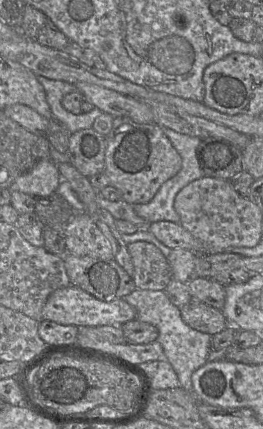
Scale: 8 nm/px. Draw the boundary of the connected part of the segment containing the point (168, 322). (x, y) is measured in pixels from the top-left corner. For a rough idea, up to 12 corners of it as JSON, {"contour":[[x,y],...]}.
{"contour":[[165,291],[121,299],[158,329],[179,387],[209,361],[212,336],[189,327]]}

